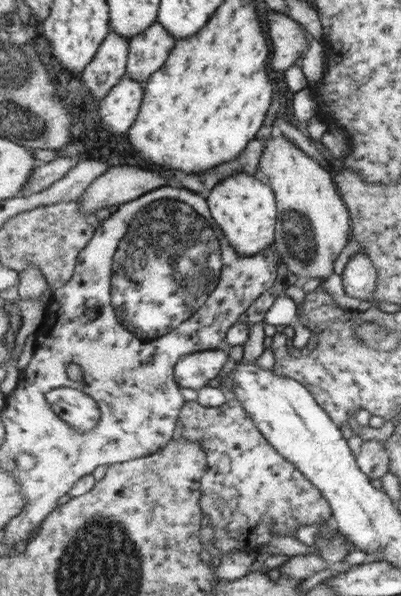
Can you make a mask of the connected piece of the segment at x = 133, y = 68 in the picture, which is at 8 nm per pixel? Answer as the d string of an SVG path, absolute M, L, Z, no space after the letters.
M159 20L130 41L127 75L143 84L167 63L176 44L175 36Z

